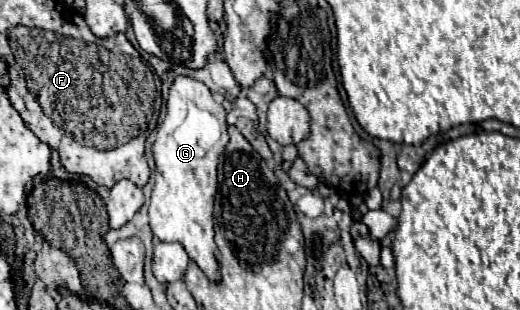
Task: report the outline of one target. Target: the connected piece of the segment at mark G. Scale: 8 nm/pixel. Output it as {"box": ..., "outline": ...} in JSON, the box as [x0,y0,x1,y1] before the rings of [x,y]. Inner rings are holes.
{"box":[149,77,229,283],"outline":[[[177,77],[169,89],[167,115],[153,143],[157,177],[149,203],[149,227],[159,241],[181,243],[189,259],[199,265],[211,283],[219,283],[217,245],[213,241],[213,203],[217,169],[229,141],[223,105],[211,91],[191,79]]]}

